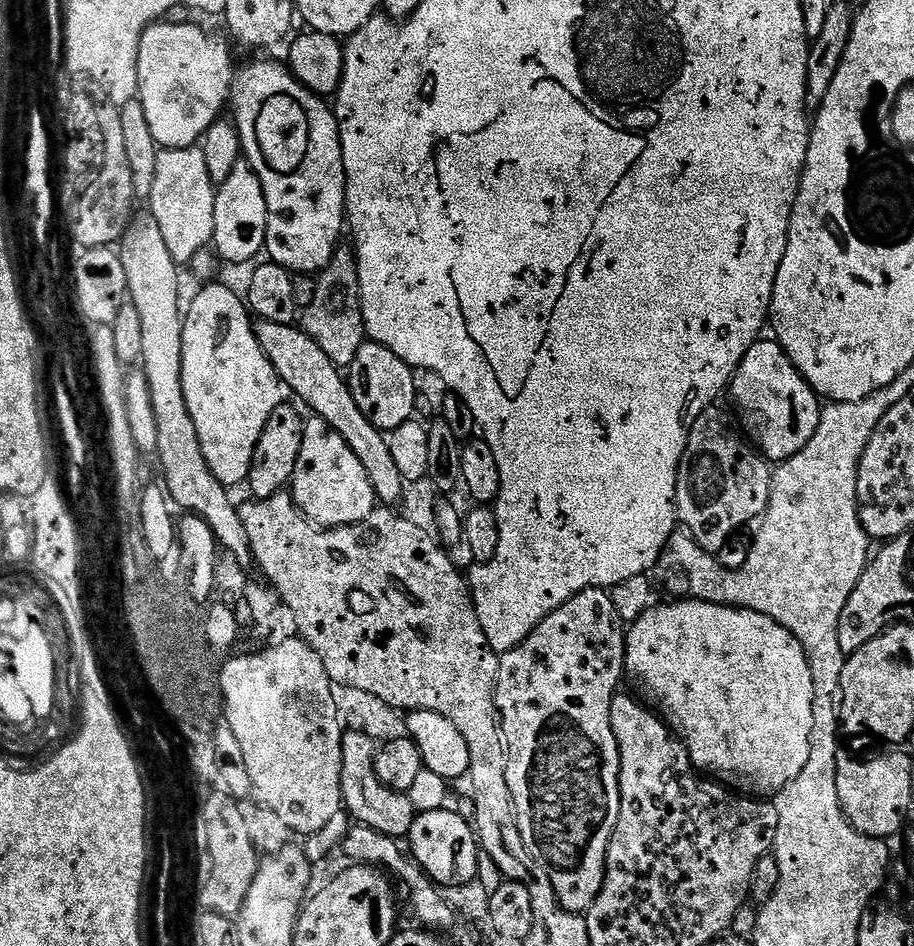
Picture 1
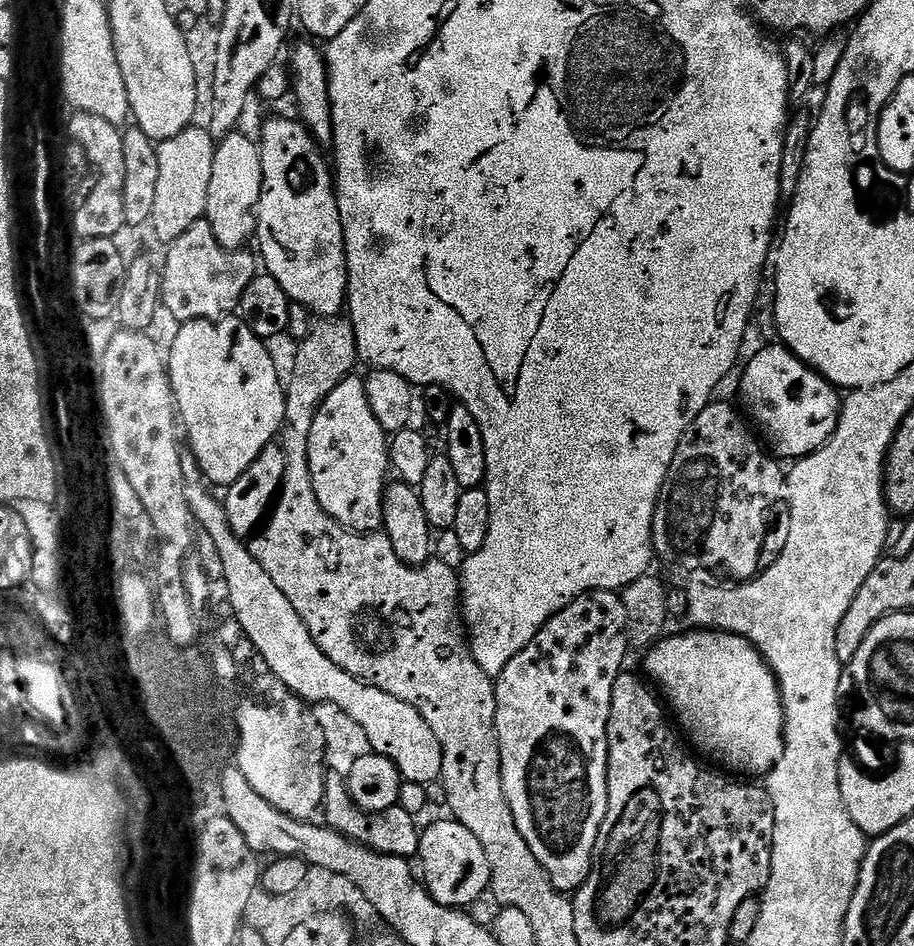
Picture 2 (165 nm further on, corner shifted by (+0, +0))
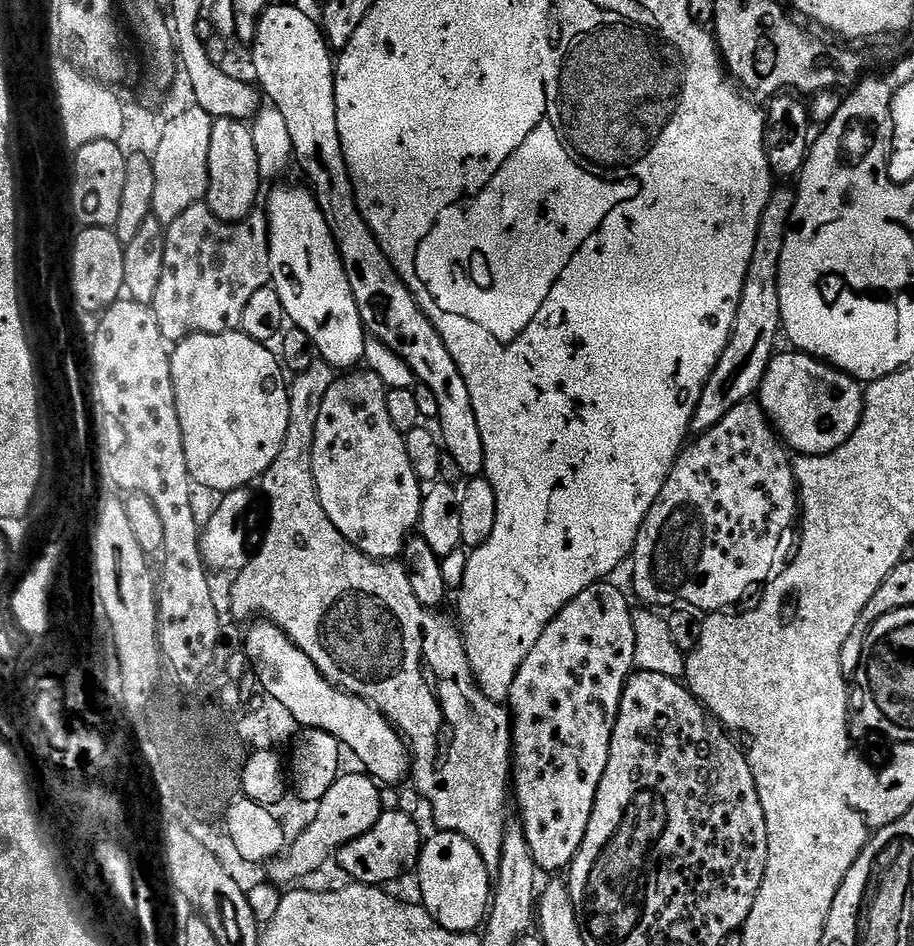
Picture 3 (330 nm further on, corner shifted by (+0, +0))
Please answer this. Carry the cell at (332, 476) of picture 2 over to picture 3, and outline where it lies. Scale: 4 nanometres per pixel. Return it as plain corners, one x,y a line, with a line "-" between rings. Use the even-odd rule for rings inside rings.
352,370
337,375
330,390
326,390
326,398
322,398
318,430
314,434
312,473
322,510
330,522
334,522
336,529
371,560
392,562
403,553
409,536
417,531
422,485
406,455
404,433
396,429
394,422
390,422
390,413
386,410
388,389
389,385
384,384
378,374
367,370

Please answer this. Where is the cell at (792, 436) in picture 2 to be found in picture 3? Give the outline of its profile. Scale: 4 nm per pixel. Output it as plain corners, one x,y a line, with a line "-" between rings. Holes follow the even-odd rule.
799,350
773,355
760,383
758,403
777,436
793,453
825,456
854,434
864,413
861,381

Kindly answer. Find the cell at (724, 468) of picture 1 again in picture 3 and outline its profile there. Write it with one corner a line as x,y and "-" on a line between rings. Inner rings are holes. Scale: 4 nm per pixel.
755,399
742,402
718,422
710,430
699,433
695,437
696,441
689,443
676,457
674,466
662,486
662,494
654,502
650,514
640,527
640,533
636,539
636,547
632,550
630,565
632,564
632,588
636,591
636,596
641,600
641,605
649,609
668,610
673,606
687,606
696,608
701,614
711,614
714,612
723,612
731,609
731,604
736,604
748,590
760,583
762,580
767,581
776,570
776,554
780,542
787,532
788,527
792,524
792,518
798,514
798,489
796,487
796,470
793,461
790,459
790,452
782,443
779,436
776,435
773,427
768,422
768,415
764,413
763,408

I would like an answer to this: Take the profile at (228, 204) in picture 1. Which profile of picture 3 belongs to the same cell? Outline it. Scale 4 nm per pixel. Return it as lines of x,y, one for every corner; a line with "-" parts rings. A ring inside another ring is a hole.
216,118
210,130
210,182
206,203
219,220
236,224
252,215
260,196
262,177
258,166
258,150
254,150
254,134
245,121

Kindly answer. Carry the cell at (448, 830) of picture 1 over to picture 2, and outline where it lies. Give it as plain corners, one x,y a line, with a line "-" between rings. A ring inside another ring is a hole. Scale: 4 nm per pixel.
441,818
421,831
419,860
419,871
424,871
423,885
442,906
464,910
489,891
492,875
486,850
482,850
482,842
455,818

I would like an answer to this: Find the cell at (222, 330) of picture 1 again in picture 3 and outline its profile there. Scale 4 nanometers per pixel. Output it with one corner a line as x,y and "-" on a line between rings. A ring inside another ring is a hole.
242,330
235,332
223,332
222,334
198,334
188,336
179,341
171,349
172,377
174,378
174,394
176,395
176,409
178,410
178,422
182,426
182,446
186,450
186,466
197,485
209,488
215,494
233,492
239,488
248,488
252,483
259,481
264,471
278,458
278,450
282,450
282,442
286,438
286,426
290,426
290,402
288,401
289,385
284,384
285,369
278,359
277,353
271,352
266,346
254,342

